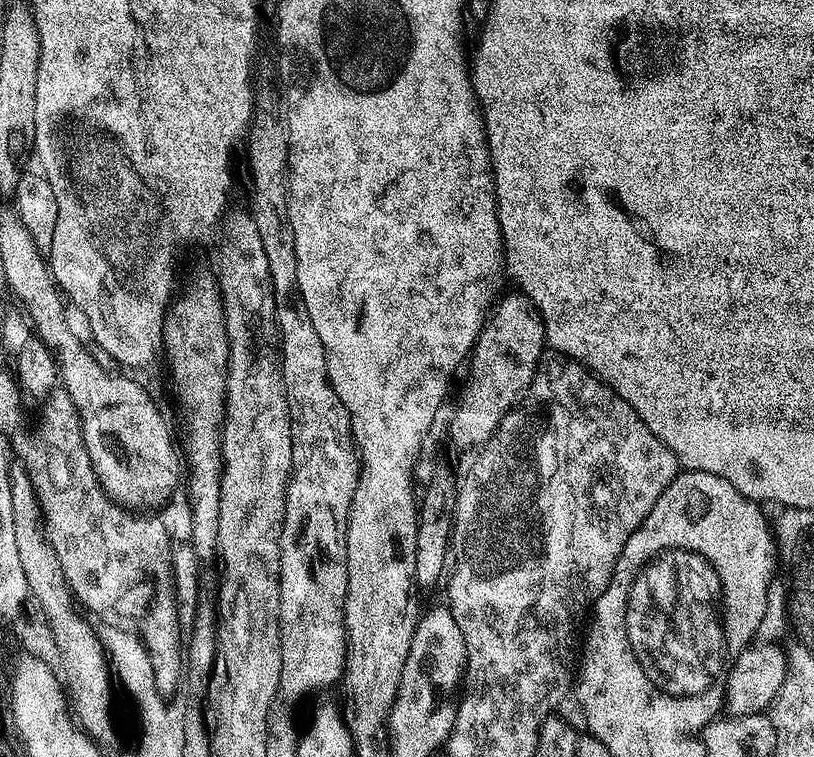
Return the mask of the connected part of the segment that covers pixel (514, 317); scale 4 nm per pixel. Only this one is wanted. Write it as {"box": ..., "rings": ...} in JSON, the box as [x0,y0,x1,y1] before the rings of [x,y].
{"box":[470,295,546,422],"rings":[[[505,295],[495,305],[470,353],[470,386],[474,390],[474,402],[481,409],[484,407],[492,422],[501,420],[517,403],[518,397],[531,384],[536,365],[546,351],[544,326],[539,315],[533,312],[523,295],[515,295]]]}

